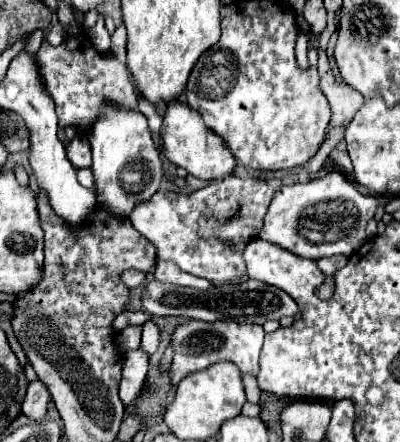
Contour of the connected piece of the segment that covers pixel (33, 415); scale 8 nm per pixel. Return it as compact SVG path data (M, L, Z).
M35 380L35 382L31 382L29 388L27 388L25 400L23 400L23 404L21 404L21 414L27 416L29 420L41 422L41 420L45 420L47 404L49 404L49 390L45 388L43 382Z

